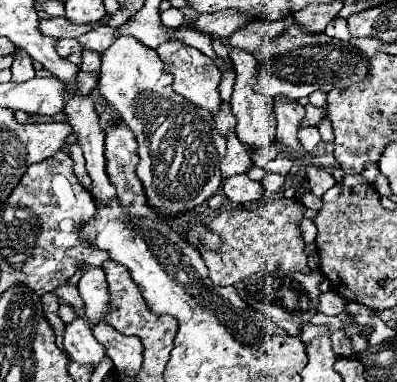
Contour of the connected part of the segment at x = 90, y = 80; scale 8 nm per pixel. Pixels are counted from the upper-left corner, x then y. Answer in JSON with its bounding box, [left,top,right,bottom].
[79,72,99,94]

